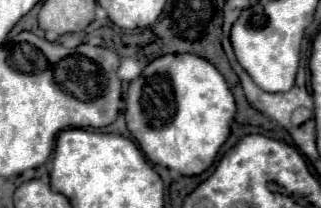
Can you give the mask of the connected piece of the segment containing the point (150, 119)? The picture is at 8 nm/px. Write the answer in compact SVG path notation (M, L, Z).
M197 55L157 57L127 89L125 121L141 151L149 161L187 177L201 175L215 163L221 145L231 135L235 115L237 107L227 81Z

